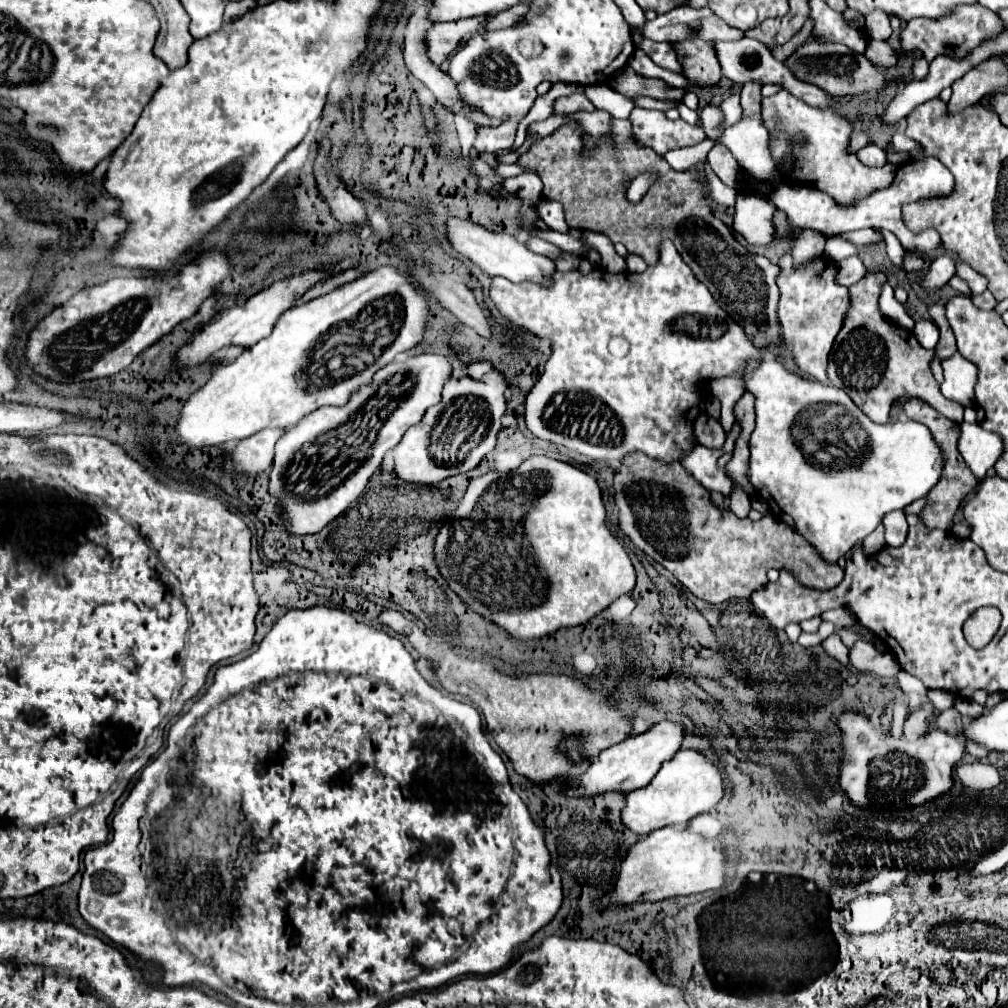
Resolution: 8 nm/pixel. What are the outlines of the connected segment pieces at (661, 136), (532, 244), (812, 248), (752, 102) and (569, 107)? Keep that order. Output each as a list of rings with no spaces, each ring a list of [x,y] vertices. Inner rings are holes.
[[[634,108],[630,114],[632,122],[632,138],[640,142],[640,146],[652,148],[656,154],[664,156],[666,152],[674,148],[684,148],[684,146],[694,146],[706,138],[702,126],[690,126],[682,118],[680,120],[668,120],[664,112],[658,110],[644,110],[644,108]]]
[[[536,236],[530,238],[530,240],[526,242],[526,246],[528,246],[532,252],[542,254],[542,256],[546,256],[546,258],[550,258],[550,260],[558,260],[560,254],[562,254],[560,248],[556,248],[554,244],[550,244],[550,242],[546,242],[546,240],[538,240]]]
[[[804,230],[798,244],[794,246],[794,260],[804,262],[804,260],[820,256],[824,252],[824,242],[826,242],[826,238],[822,238],[822,234],[812,232],[812,230]]]
[[[744,84],[742,92],[740,92],[740,104],[742,104],[742,114],[744,116],[752,116],[760,112],[760,84]]]
[[[584,94],[566,96],[566,98],[556,100],[556,104],[554,104],[554,112],[556,112],[556,114],[572,114],[572,112],[590,110],[590,108],[592,108],[592,104],[588,102],[588,98],[586,98]]]

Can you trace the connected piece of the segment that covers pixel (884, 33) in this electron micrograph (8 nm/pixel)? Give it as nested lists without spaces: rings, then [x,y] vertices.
[[[872,12],[870,16],[866,16],[866,30],[874,40],[888,40],[892,34],[890,16],[884,12]]]

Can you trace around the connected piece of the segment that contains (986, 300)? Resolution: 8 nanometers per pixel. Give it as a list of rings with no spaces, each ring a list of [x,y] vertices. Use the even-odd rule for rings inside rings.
[[[990,292],[980,294],[980,296],[972,296],[972,302],[974,302],[978,308],[982,308],[982,310],[994,310],[994,308],[998,306],[998,302],[992,298]]]

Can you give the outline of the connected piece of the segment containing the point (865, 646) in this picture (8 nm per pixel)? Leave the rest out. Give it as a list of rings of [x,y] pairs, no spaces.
[[[856,642],[854,648],[850,650],[850,664],[860,670],[860,672],[874,672],[876,676],[882,676],[882,678],[892,678],[900,672],[900,666],[898,666],[898,660],[894,658],[894,654],[886,652],[878,652],[874,648],[874,644],[870,642]]]

